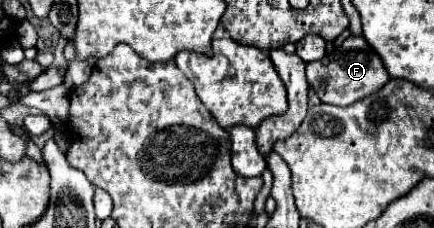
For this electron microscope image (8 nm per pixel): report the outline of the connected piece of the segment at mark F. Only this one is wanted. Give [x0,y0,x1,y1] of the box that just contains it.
[306,37,390,107]

